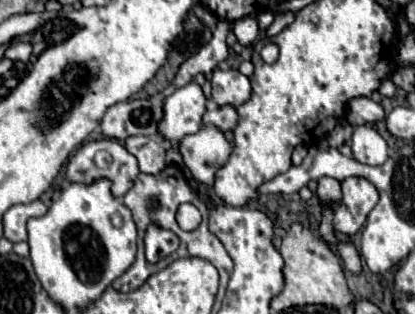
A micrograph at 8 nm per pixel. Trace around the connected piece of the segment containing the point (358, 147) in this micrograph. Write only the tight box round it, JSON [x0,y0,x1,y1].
[351,125,389,165]

